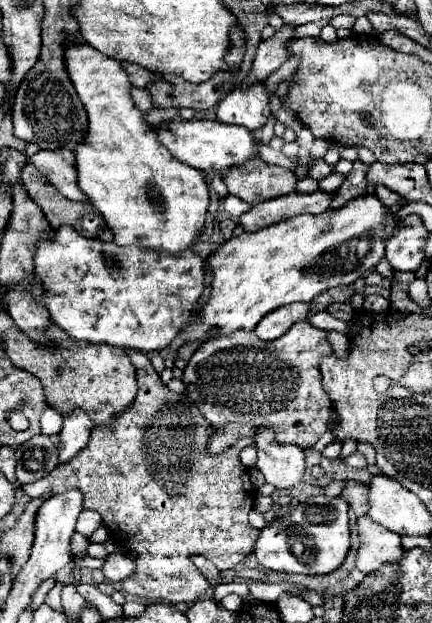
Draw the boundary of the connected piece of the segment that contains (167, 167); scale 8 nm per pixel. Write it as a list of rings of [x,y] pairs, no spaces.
[[[67,42],[65,68],[73,86],[89,114],[89,130],[83,144],[75,150],[77,180],[85,192],[87,202],[99,210],[107,228],[113,234],[113,242],[119,246],[137,246],[153,252],[181,254],[195,246],[205,230],[205,214],[209,206],[209,188],[203,174],[179,160],[157,140],[153,126],[143,122],[143,112],[131,102],[131,82],[121,64],[85,42]]]

